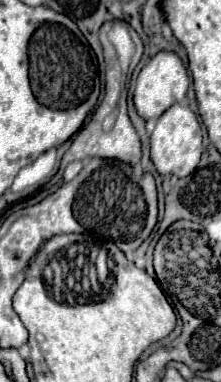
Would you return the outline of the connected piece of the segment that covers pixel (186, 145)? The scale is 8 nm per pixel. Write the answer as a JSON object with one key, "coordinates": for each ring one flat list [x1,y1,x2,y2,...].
{"coordinates":[[185,103,171,105,155,125,155,131,151,133,151,161,159,175,175,175,175,177,187,177,201,159,201,127,195,117,195,113]]}

